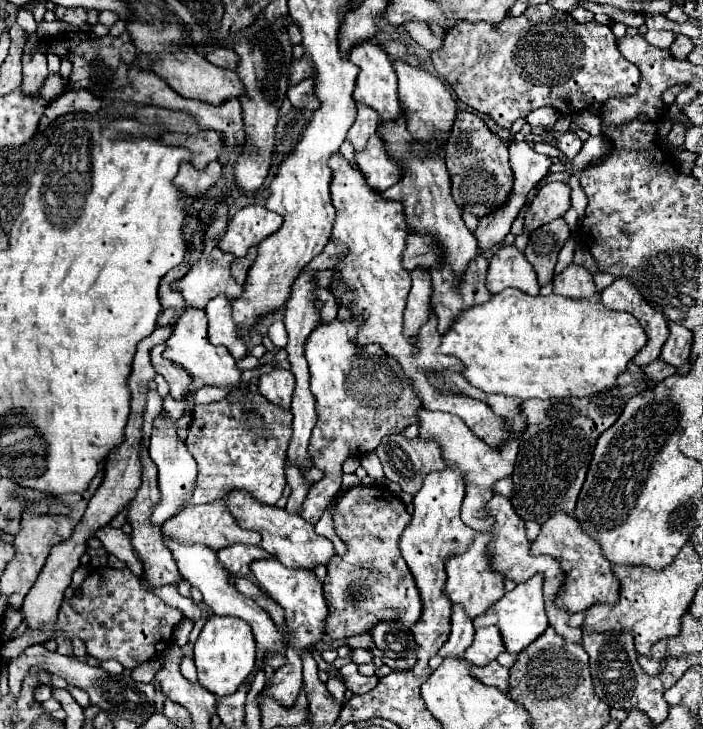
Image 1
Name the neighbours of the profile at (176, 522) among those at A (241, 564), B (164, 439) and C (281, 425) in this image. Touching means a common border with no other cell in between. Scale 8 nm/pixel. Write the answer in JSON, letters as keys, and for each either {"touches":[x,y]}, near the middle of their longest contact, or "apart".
{"A":{"touches":[238,543]},"B":{"touches":[171,516]},"C":{"touches":[203,504]}}

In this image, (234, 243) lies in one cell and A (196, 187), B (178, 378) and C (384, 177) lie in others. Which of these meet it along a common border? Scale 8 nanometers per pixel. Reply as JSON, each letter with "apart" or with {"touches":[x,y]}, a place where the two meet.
{"A":"apart","B":"apart","C":"apart"}

